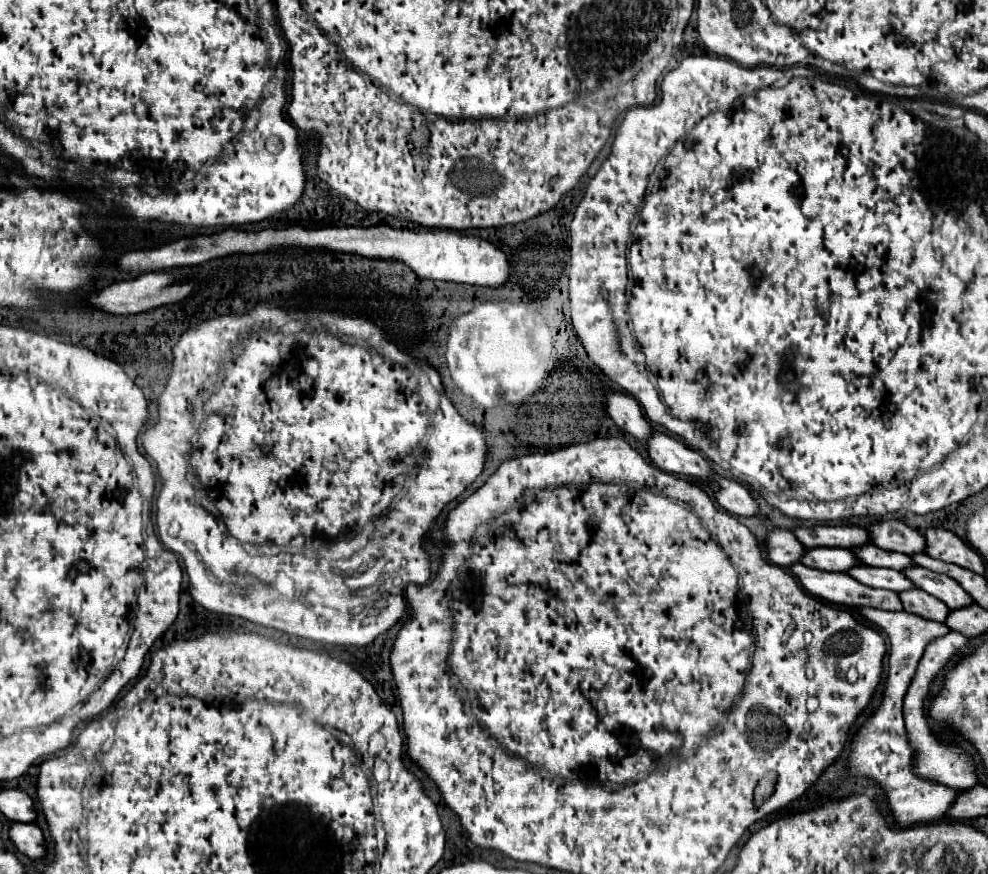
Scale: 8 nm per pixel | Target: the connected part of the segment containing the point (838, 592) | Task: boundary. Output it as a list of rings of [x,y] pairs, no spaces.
[[[800,562],[792,564],[790,568],[790,574],[794,578],[798,578],[798,582],[802,584],[802,588],[814,596],[814,598],[820,598],[820,600],[826,600],[826,602],[832,602],[832,604],[840,604],[840,606],[870,606],[870,608],[880,608],[880,610],[902,610],[902,602],[898,598],[896,592],[890,592],[890,590],[876,590],[876,588],[870,588],[870,586],[862,586],[860,582],[854,582],[854,578],[850,578],[848,574],[844,572],[826,572],[826,570],[810,570],[808,566],[802,566]]]

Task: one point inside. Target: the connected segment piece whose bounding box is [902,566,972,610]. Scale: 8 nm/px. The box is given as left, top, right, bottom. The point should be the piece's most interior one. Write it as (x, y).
(944, 588)

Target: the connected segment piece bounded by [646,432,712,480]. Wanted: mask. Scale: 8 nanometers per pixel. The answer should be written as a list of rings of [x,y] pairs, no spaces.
[[[656,432],[646,440],[646,448],[650,454],[650,460],[664,472],[676,474],[676,476],[692,476],[692,478],[710,478],[712,470],[710,464],[696,452],[686,448],[680,440]]]

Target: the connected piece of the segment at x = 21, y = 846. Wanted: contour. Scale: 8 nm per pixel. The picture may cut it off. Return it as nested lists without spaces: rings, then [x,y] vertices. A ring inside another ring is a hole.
[[[12,822],[12,826],[8,828],[8,838],[28,858],[42,858],[46,854],[44,836],[36,824]]]

